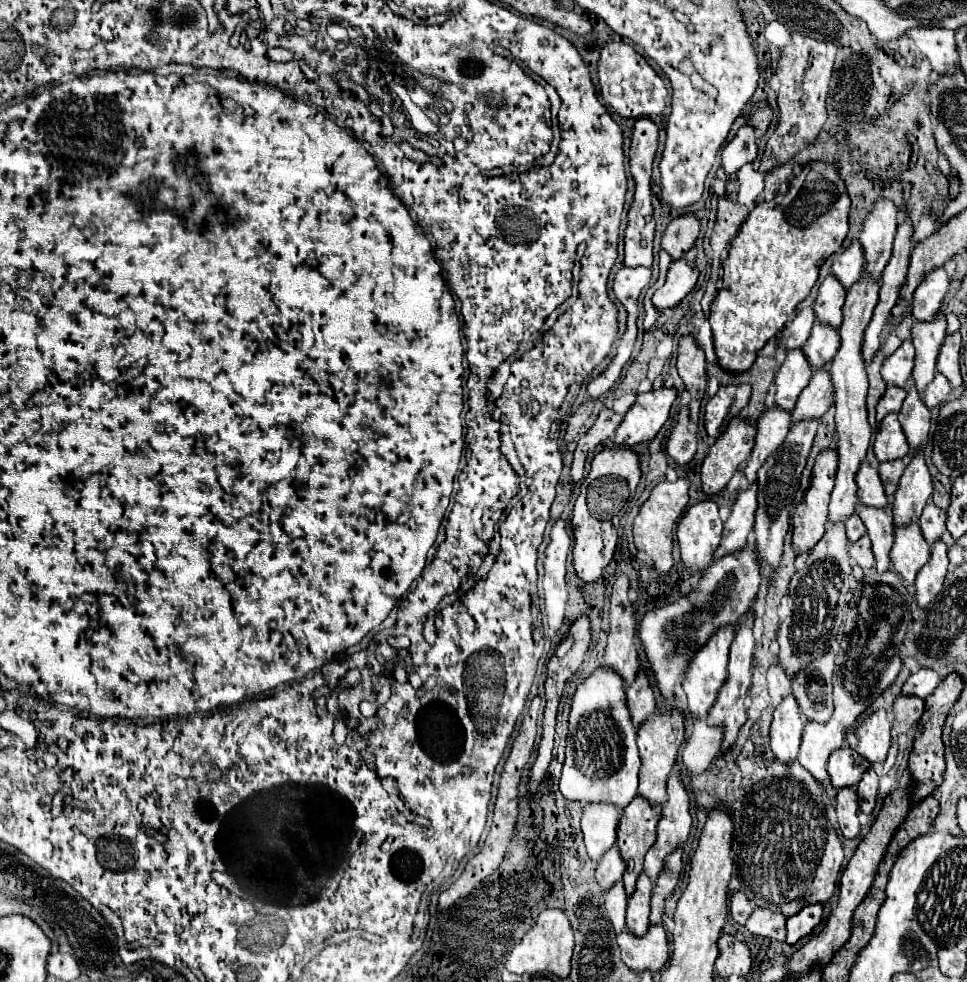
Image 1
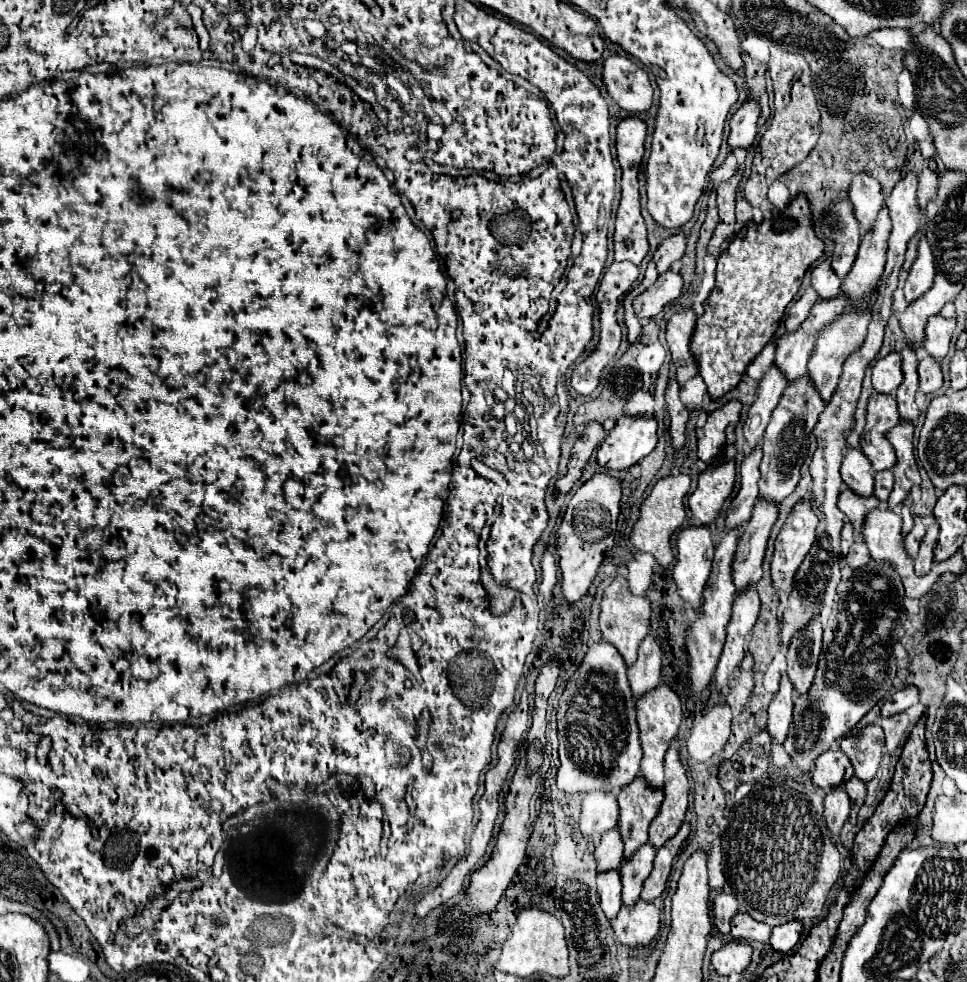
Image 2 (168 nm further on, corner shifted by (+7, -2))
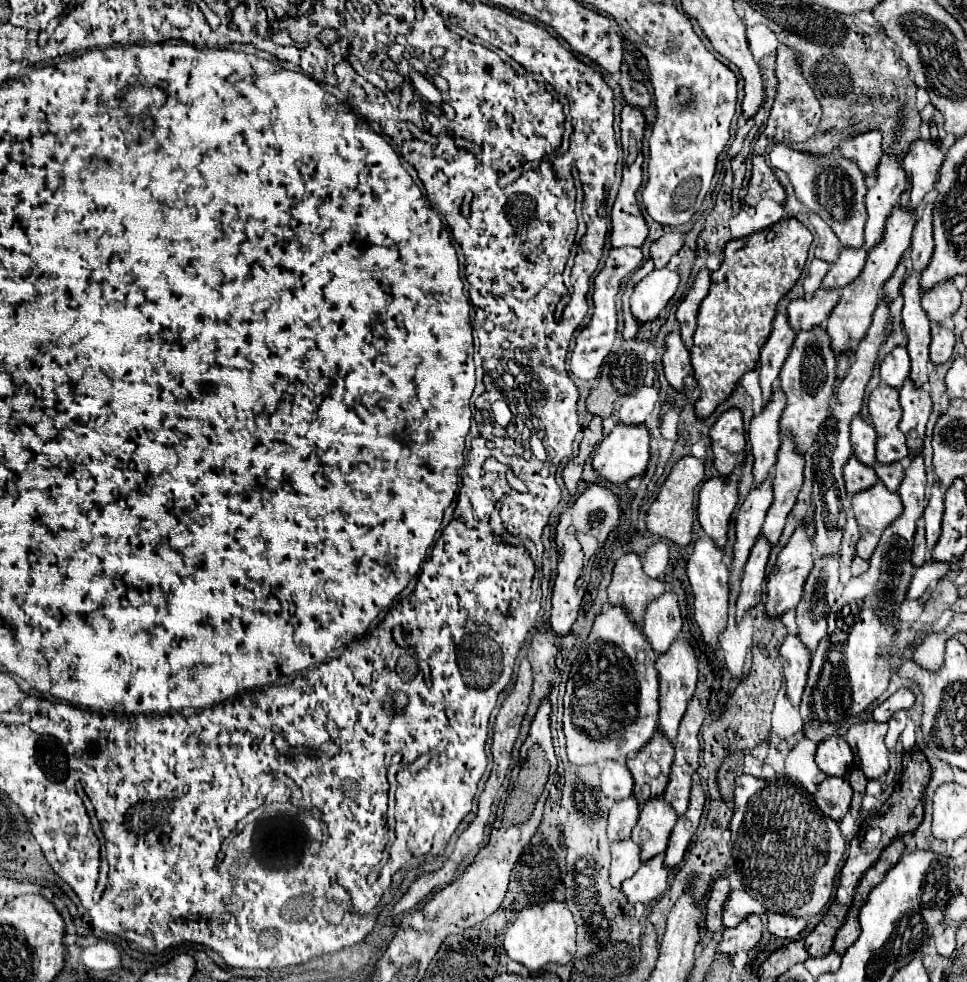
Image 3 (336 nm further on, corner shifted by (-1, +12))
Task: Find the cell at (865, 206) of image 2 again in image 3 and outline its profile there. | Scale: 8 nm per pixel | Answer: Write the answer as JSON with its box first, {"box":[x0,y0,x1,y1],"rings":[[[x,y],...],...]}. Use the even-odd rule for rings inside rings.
{"box":[840,130,882,176],"rings":[[[868,130],[864,134],[842,140],[840,152],[846,158],[856,160],[860,170],[864,174],[872,176],[872,170],[876,170],[876,158],[880,158],[880,154],[882,154],[880,142],[882,142],[882,132],[880,130]]]}

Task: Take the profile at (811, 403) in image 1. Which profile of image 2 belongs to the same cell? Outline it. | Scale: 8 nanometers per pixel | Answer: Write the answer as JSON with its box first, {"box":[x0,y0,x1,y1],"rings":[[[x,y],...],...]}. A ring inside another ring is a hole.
{"box":[808,310,870,402],"rings":[[[870,310],[864,316],[852,316],[852,312],[844,312],[840,316],[840,320],[836,320],[836,324],[832,324],[832,328],[826,328],[826,332],[822,332],[818,336],[816,348],[808,360],[808,376],[824,402],[828,402],[832,398],[832,394],[838,386],[838,378],[842,374],[842,364],[844,364],[846,356],[852,350],[856,350],[860,346],[860,342],[864,340],[868,322],[870,322]]]}

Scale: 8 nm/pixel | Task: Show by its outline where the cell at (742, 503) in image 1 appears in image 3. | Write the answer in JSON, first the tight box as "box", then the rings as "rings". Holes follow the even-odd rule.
{"box":[748,386,786,486],"rings":[[[776,386],[772,390],[770,402],[762,408],[760,414],[756,414],[750,420],[748,438],[754,454],[754,470],[752,470],[754,486],[758,486],[770,474],[770,468],[776,464],[776,452],[782,444],[778,424],[784,408],[786,408],[786,394],[782,392],[780,386]]]}

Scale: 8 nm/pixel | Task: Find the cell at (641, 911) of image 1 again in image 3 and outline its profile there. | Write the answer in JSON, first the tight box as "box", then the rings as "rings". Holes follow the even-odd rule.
{"box":[632,796,678,860],"rings":[[[664,796],[650,798],[642,804],[640,818],[632,830],[632,840],[640,846],[642,860],[648,860],[666,850],[676,820],[678,814],[664,800]]]}

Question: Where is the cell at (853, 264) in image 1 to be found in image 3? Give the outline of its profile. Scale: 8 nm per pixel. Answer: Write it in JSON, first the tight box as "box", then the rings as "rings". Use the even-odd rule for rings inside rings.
{"box":[770,144,866,246],"rings":[[[776,144],[770,152],[770,162],[774,168],[786,172],[790,184],[794,186],[796,198],[834,230],[834,234],[840,238],[844,246],[864,246],[864,224],[866,224],[866,214],[864,214],[864,194],[866,194],[866,184],[864,184],[864,174],[856,166],[854,160],[844,158],[838,150],[822,156],[814,156],[808,152],[798,152],[790,146]]]}

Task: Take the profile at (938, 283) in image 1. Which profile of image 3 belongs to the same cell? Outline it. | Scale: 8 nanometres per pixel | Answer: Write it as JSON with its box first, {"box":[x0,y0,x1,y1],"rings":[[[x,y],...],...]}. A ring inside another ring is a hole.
{"box":[910,204,934,272],"rings":[[[934,204],[924,206],[912,234],[912,246],[910,246],[912,264],[914,264],[914,270],[920,270],[920,272],[924,270],[924,266],[928,266],[932,256],[932,208]]]}

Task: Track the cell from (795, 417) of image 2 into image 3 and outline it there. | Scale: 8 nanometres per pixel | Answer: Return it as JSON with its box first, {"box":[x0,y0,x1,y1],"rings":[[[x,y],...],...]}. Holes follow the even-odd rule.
{"box":[780,326,836,452],"rings":[[[814,326],[806,332],[798,332],[796,340],[790,348],[790,354],[782,366],[780,372],[780,386],[788,398],[786,410],[782,414],[780,430],[782,434],[790,432],[798,444],[800,452],[806,452],[820,428],[820,422],[824,422],[830,404],[836,398],[836,356],[830,346],[830,338],[826,328]]]}

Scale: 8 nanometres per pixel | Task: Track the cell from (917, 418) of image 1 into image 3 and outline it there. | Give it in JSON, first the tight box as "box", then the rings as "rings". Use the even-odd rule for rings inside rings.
{"box":[902,272,930,386],"rings":[[[910,272],[902,284],[902,324],[908,336],[908,354],[912,360],[910,378],[916,386],[928,382],[928,346],[930,346],[930,320],[920,306],[920,272]]]}

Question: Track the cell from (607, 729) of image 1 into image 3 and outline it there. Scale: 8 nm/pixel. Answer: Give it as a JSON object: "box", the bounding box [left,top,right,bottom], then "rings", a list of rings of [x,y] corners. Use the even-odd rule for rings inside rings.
{"box":[564,606,658,764],"rings":[[[608,606],[606,610],[602,610],[596,618],[594,618],[594,626],[586,638],[586,642],[582,644],[578,658],[572,664],[572,670],[568,674],[568,684],[566,684],[566,694],[564,694],[564,736],[566,736],[566,754],[568,760],[572,764],[592,764],[592,762],[600,762],[602,758],[612,758],[612,760],[626,760],[632,754],[636,754],[656,732],[658,726],[658,672],[656,672],[656,660],[658,660],[658,652],[652,650],[648,638],[644,636],[642,628],[636,626],[636,622],[628,616],[624,606]]]}

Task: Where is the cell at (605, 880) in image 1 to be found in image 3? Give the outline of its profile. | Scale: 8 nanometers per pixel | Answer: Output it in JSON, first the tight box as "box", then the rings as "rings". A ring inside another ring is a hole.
{"box":[608,796,640,842],"rings":[[[630,796],[630,798],[624,798],[624,800],[616,800],[614,806],[610,808],[608,838],[612,842],[630,838],[630,832],[632,832],[634,824],[638,822],[638,812],[640,812],[640,804],[638,804],[636,796]]]}

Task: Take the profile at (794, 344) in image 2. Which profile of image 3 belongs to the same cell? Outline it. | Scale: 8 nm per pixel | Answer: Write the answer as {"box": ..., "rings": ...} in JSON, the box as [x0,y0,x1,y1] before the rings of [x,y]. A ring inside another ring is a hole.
{"box":[788,288,840,330],"rings":[[[818,288],[812,298],[798,298],[788,304],[788,320],[792,328],[798,330],[810,330],[812,326],[820,326],[830,316],[832,308],[836,306],[840,298],[838,290]]]}

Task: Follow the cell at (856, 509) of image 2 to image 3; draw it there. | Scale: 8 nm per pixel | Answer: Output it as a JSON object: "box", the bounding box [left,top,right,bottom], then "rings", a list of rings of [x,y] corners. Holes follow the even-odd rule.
{"box":[842,456,878,496],"rings":[[[850,456],[850,460],[846,462],[846,466],[842,470],[842,476],[844,476],[846,490],[850,496],[860,492],[860,490],[866,490],[868,486],[876,484],[876,480],[878,480],[874,468],[862,464],[856,456]]]}

